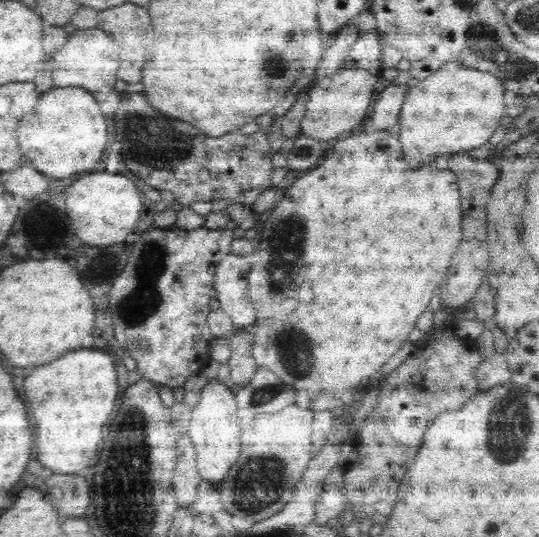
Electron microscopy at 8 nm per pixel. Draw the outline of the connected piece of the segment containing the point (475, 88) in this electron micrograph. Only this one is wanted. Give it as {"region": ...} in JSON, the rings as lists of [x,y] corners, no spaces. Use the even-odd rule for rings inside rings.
{"region":[[[444,62],[440,69],[429,78],[422,80],[410,88],[396,128],[400,128],[400,142],[402,152],[410,160],[410,168],[426,166],[438,155],[455,155],[478,148],[489,142],[493,132],[498,127],[498,120],[506,114],[504,100],[504,85],[492,74],[484,73],[478,69],[470,69],[456,62]]]}

